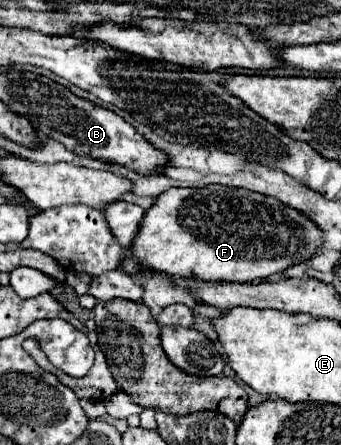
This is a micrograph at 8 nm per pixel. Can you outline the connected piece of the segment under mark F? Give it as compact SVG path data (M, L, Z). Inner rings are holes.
M225 185L169 189L147 209L131 255L123 259L121 269L131 277L145 269L165 273L173 279L193 275L209 283L261 281L283 273L295 263L307 261L317 251L321 239L323 233L311 219L255 191Z

